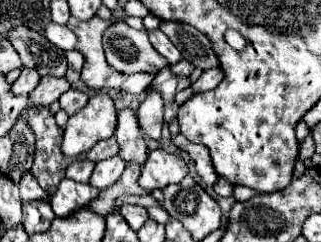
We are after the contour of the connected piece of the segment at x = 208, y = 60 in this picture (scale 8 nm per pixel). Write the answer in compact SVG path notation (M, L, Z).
M161 21L159 29L183 53L183 59L193 63L195 67L199 67L203 71L207 71L211 67L219 67L219 61L211 49L211 41L203 33L199 33L195 27L175 23L175 21Z

